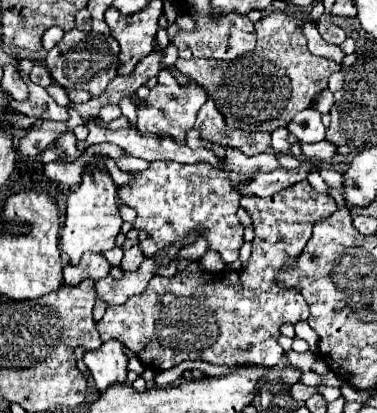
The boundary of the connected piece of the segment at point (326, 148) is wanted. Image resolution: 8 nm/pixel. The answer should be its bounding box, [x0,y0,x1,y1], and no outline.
[300,139,336,161]

